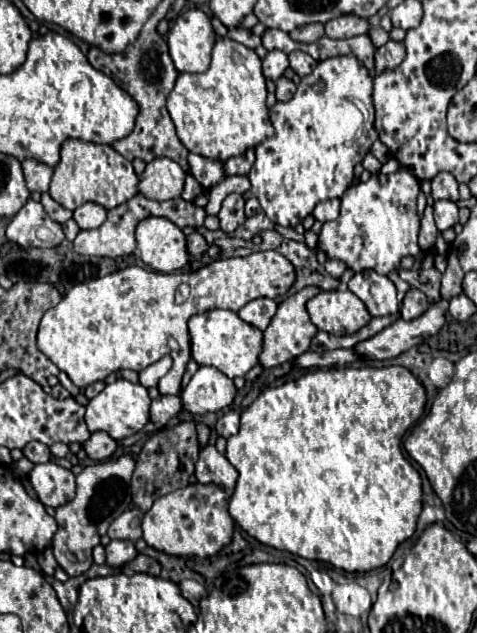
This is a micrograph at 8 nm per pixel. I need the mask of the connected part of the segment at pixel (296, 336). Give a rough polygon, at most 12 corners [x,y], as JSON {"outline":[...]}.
{"outline":[[304,287],[278,305],[264,331],[258,363],[282,365],[310,349],[318,333]]}

